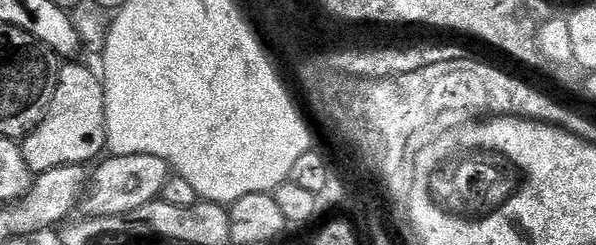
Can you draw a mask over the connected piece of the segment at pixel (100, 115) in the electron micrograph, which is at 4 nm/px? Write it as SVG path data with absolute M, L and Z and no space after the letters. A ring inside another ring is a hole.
M78 62L63 65L50 113L35 130L25 135L22 149L34 172L90 164L98 153L103 153L106 150L106 87L103 79Z

